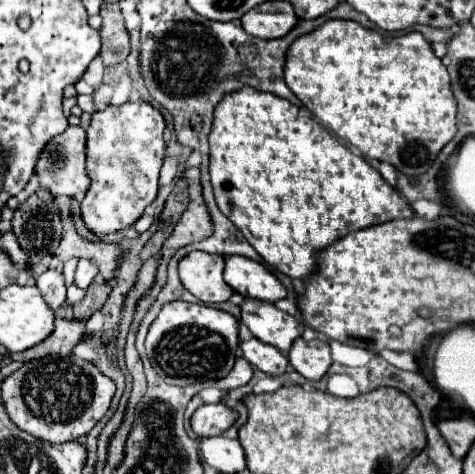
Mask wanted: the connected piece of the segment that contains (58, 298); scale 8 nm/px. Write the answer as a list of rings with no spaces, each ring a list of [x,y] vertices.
[[[50,269],[50,271],[42,273],[36,279],[36,285],[44,293],[44,297],[52,309],[58,309],[66,301],[66,283],[64,283],[64,275],[60,271]]]

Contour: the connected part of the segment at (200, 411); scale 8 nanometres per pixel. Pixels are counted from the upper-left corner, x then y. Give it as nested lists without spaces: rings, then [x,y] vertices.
[[[224,403],[202,405],[192,415],[192,429],[198,437],[214,437],[230,429],[236,419],[238,419],[238,413],[226,407]]]

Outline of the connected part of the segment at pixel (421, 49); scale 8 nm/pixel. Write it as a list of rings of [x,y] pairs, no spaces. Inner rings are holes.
[[[330,19],[326,21],[322,27],[318,27],[316,31],[296,39],[290,49],[288,49],[288,57],[286,57],[286,69],[284,69],[284,79],[286,85],[298,95],[298,99],[302,101],[302,105],[326,127],[330,129],[344,145],[356,147],[364,159],[376,159],[376,161],[386,161],[390,165],[394,165],[400,173],[410,175],[410,177],[420,177],[422,173],[426,173],[434,159],[438,157],[438,153],[442,151],[442,147],[456,135],[456,99],[452,93],[452,85],[450,85],[450,77],[446,67],[442,65],[442,61],[434,55],[432,45],[420,35],[420,33],[406,33],[406,35],[398,35],[398,37],[390,37],[390,35],[382,35],[378,31],[366,29],[356,21],[342,21],[342,19]]]

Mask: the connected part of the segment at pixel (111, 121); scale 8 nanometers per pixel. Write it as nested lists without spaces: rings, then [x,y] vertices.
[[[142,99],[128,101],[118,107],[108,105],[104,111],[98,111],[92,115],[92,123],[88,127],[88,145],[86,145],[88,147],[86,169],[92,179],[92,185],[86,193],[86,199],[82,201],[82,219],[90,231],[94,231],[96,235],[108,235],[124,227],[130,227],[142,217],[144,209],[156,199],[158,175],[166,155],[164,127],[166,123],[162,113]]]

